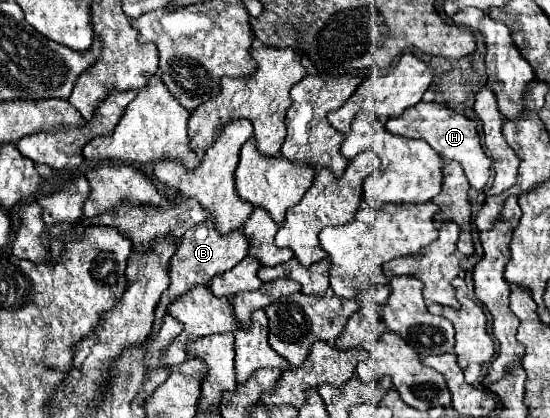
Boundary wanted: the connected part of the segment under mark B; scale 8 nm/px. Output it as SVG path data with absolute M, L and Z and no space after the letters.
M204 220L204 222L200 222L200 226L192 226L190 230L186 230L174 256L170 258L170 264L168 264L170 286L162 294L160 304L156 308L156 320L154 320L154 328L152 328L150 338L154 338L158 334L158 330L162 328L164 316L168 314L168 306L172 302L176 302L180 296L184 296L188 290L192 290L196 286L208 288L214 276L224 274L226 270L236 266L246 256L246 248L248 248L248 242L242 234L232 234L230 238L222 238L222 234L218 234L218 230L214 230L214 226L210 226L210 220Z

